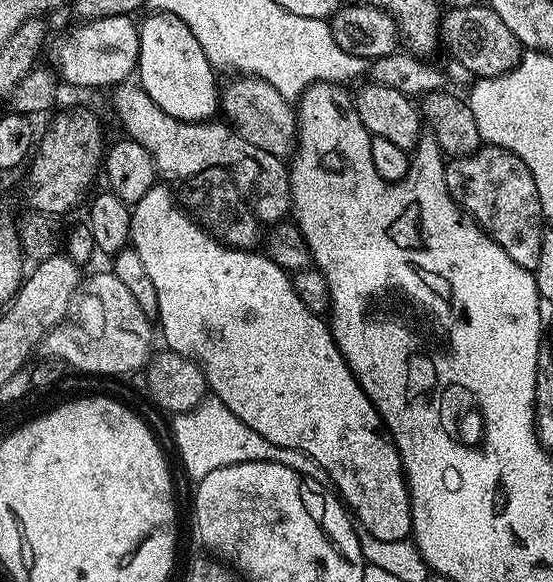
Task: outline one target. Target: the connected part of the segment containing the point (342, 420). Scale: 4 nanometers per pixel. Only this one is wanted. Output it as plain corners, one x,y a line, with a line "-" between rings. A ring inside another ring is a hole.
163,185
151,187
131,208
131,216
130,246
138,253
138,257
142,257
142,265
146,265
146,273
150,276
150,281
154,281
154,293
158,293
158,309
156,310
158,327
159,330
160,327
164,330
167,346
176,354
183,355
185,359
197,363
204,371
204,379
208,383
209,392
215,398
223,401
226,409
230,409
230,413
234,413
234,417
238,417
246,425
250,425
250,429
254,429
254,433
262,433
262,437
266,437
266,441
274,441
274,445
282,445
286,449
298,449
314,461
318,461
318,465
322,465
322,469
326,469
326,473
332,478
332,487
338,492
339,498
343,500
347,510
351,512
355,522
363,530
369,531
381,541
402,541
409,538
412,535
412,499
408,496
408,480
404,474
404,462
400,460
400,451
391,438
385,434
386,428
380,415
376,412
375,405
370,401
370,397
366,397
362,385
356,379
356,374
352,372
350,365
342,357
332,336
331,326
305,305
302,297
294,289
289,272
274,265
274,261
270,261
267,254
255,255
257,253
255,250
225,245
212,234
207,226
201,225
195,218
192,220
176,204
171,189
163,187

